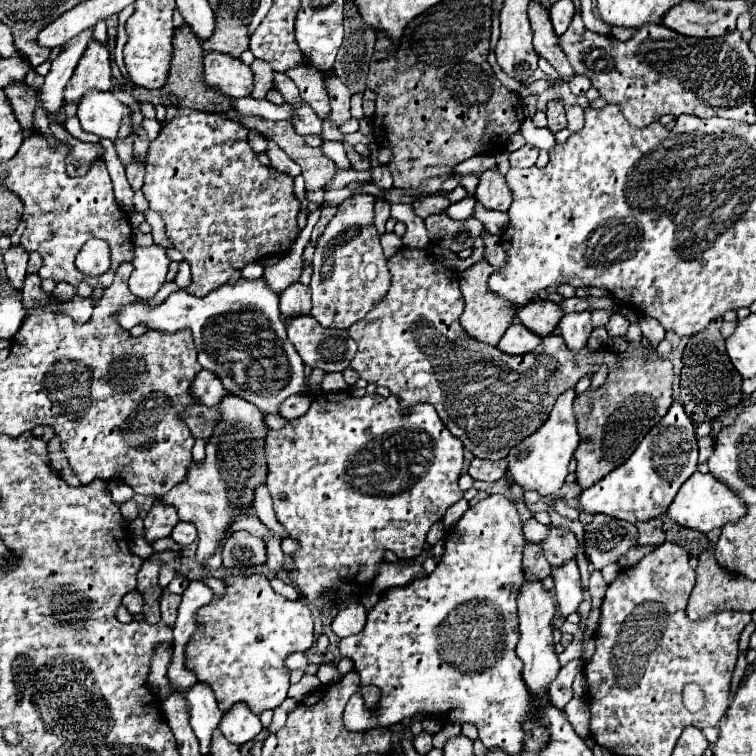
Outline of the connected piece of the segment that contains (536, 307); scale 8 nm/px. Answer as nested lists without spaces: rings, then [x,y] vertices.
[[[532,299],[532,303],[526,303],[524,309],[518,311],[520,323],[540,337],[546,337],[546,335],[554,333],[562,315],[564,315],[564,311],[548,299],[544,299],[544,301]]]

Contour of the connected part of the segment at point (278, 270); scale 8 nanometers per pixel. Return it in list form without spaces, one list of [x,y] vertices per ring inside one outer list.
[[[322,207],[308,215],[304,231],[298,235],[296,243],[292,245],[292,251],[288,251],[288,255],[284,255],[276,265],[266,267],[264,271],[264,279],[266,283],[274,289],[274,291],[284,291],[288,285],[296,283],[304,271],[304,247],[310,241],[312,230],[317,223],[322,212]]]

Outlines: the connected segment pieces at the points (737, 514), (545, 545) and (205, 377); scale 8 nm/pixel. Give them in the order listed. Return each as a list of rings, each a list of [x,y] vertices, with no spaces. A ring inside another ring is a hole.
[[[696,471],[686,483],[684,487],[680,487],[676,499],[672,501],[672,505],[668,507],[666,515],[674,521],[678,521],[684,527],[708,533],[712,529],[720,529],[728,523],[738,523],[738,519],[742,519],[746,515],[744,501],[728,487],[724,487],[724,483],[720,483],[718,479],[714,479],[710,473],[700,473]]]
[[[552,527],[548,531],[548,537],[540,543],[544,557],[552,567],[560,567],[568,559],[572,559],[578,551],[578,539],[574,537],[572,531],[562,529],[562,527]]]
[[[200,371],[192,383],[192,395],[204,405],[218,405],[228,395],[228,391],[224,391],[224,385],[216,375],[210,371]]]

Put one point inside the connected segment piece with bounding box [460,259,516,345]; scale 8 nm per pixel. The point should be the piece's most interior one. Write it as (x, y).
(486, 317)

